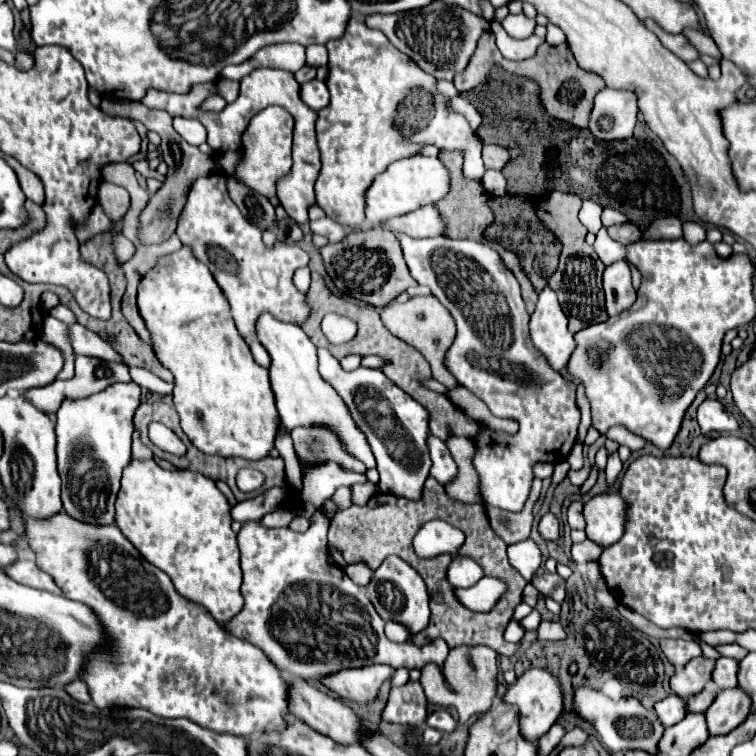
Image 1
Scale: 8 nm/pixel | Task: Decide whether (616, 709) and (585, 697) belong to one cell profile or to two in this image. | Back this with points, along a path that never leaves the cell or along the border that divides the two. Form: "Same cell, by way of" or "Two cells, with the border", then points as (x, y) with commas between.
Same cell, by way of (600, 705)

